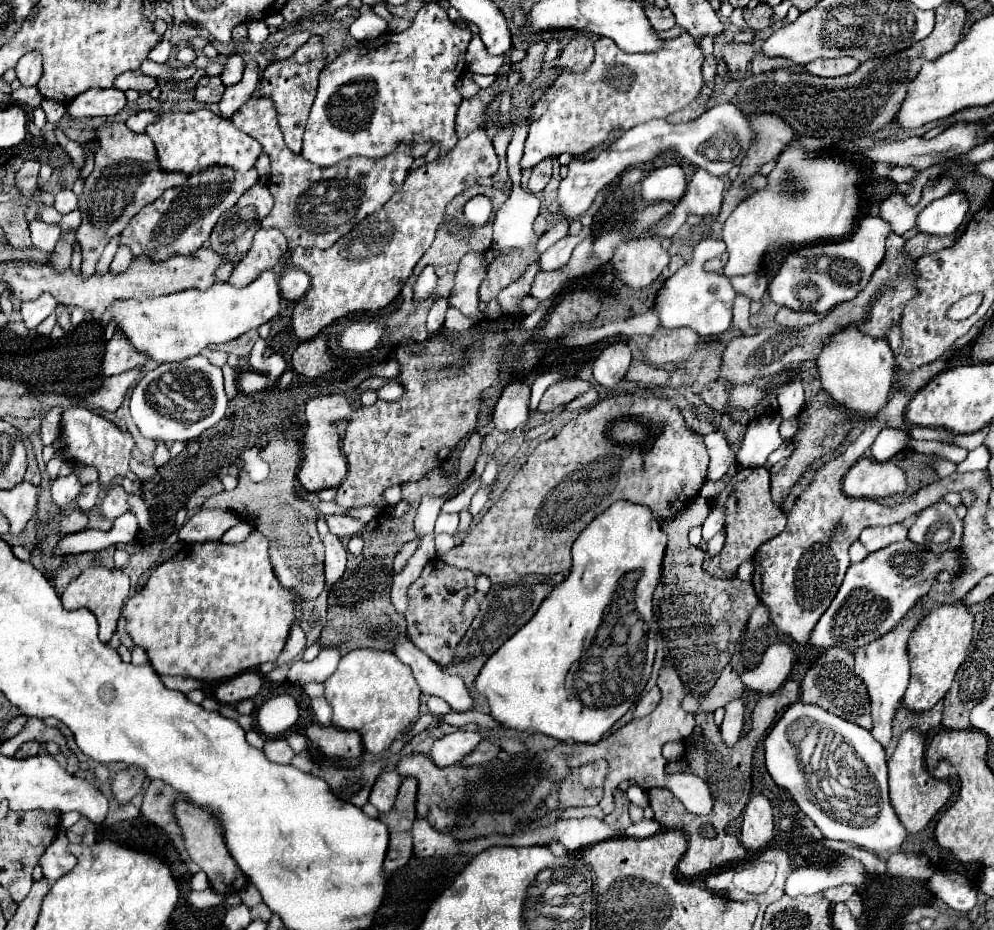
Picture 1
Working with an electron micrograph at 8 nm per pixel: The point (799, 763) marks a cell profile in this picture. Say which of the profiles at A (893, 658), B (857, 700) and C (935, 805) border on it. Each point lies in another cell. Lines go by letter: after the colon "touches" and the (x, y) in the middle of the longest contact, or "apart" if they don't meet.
A: touches (876, 740)
B: touches (835, 715)
C: touches (890, 802)

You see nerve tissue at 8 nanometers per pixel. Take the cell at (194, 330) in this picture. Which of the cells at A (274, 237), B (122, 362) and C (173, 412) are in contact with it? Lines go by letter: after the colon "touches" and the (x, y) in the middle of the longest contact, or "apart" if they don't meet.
A: touches (250, 282)
B: touches (132, 344)
C: touches (179, 360)

